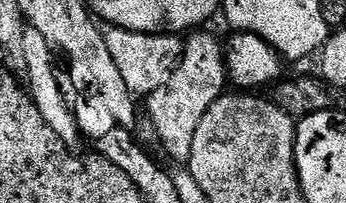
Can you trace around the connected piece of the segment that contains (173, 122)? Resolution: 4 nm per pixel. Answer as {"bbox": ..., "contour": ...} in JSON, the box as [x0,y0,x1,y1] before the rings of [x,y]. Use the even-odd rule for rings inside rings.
{"bbox":[144,31,228,163],"contour":[[[194,31],[185,38],[182,61],[176,71],[164,87],[151,93],[144,101],[145,116],[146,113],[150,116],[163,151],[172,160],[182,163],[189,162],[192,138],[196,136],[196,127],[200,127],[200,119],[208,115],[208,107],[212,107],[212,103],[216,103],[216,99],[224,96],[228,89],[223,42],[218,42],[210,33],[202,32],[206,31]]]}

